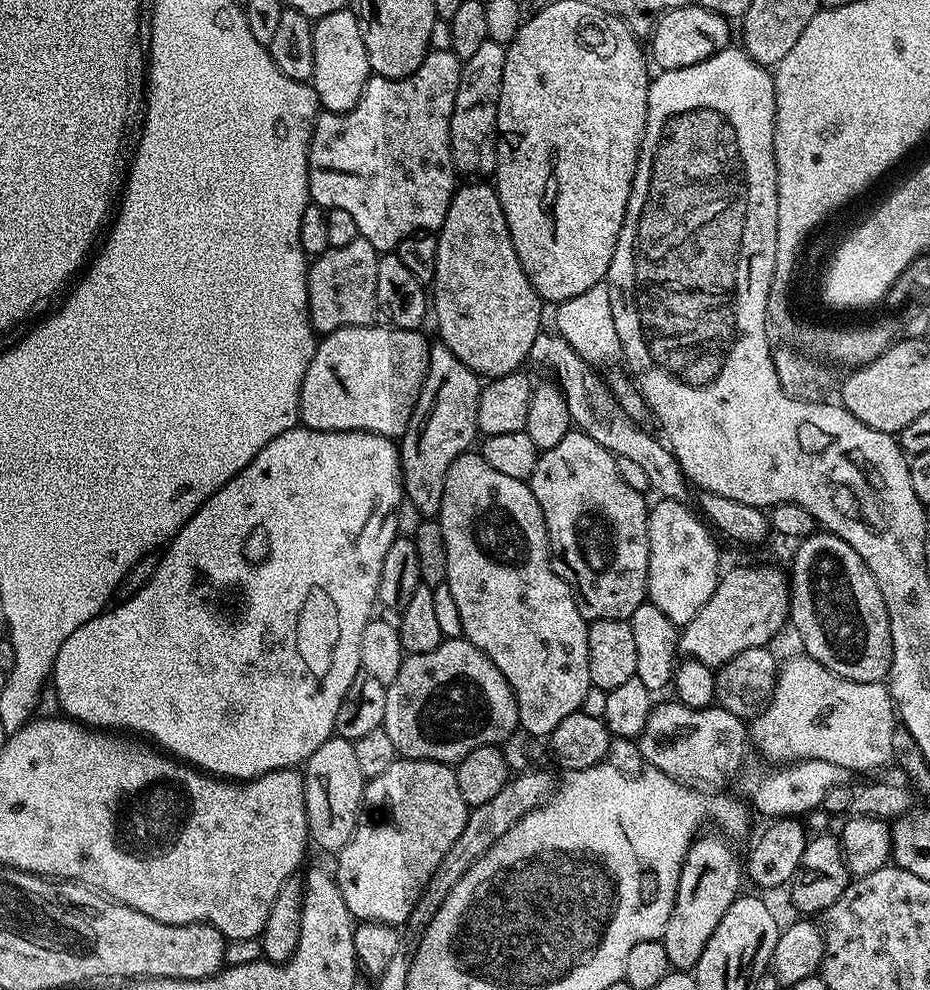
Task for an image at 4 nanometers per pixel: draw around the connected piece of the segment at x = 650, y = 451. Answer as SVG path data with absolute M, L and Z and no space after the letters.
M544 330L534 338L534 346L530 350L528 360L536 363L544 372L549 372L554 383L564 392L566 404L569 407L571 423L579 431L584 432L594 442L598 442L613 456L630 458L642 465L646 470L646 478L650 478L650 489L657 497L666 500L687 501L689 481L684 475L682 466L676 457L659 439L655 440L648 432L643 432L641 425L620 408L619 402L613 396L611 387L603 384L599 376L594 373L593 365L584 361L555 331Z

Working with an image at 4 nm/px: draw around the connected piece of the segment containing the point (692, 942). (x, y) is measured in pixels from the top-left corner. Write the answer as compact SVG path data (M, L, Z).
M719 831L706 832L697 835L688 847L678 878L674 910L670 910L670 922L666 922L662 937L668 963L676 970L695 969L698 958L702 958L702 950L706 950L706 942L710 942L710 934L714 934L718 922L722 922L722 914L730 910L742 892L741 857L740 860L736 857L735 850L723 840L725 837Z

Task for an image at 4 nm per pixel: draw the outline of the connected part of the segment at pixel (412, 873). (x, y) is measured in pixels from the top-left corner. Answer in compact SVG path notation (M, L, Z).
M398 758L383 774L371 777L364 786L364 807L356 823L352 840L335 857L336 885L346 902L346 910L357 921L373 920L379 924L402 926L414 910L414 902L430 882L438 862L442 862L446 850L454 846L458 834L466 826L468 803L458 790L458 778L447 764L433 760L405 760Z

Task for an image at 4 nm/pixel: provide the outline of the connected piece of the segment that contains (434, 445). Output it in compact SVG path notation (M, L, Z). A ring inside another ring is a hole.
M409 432L399 437L400 471L404 474L404 495L424 518L436 518L442 506L442 490L446 490L446 470L462 453L477 443L478 432Z

